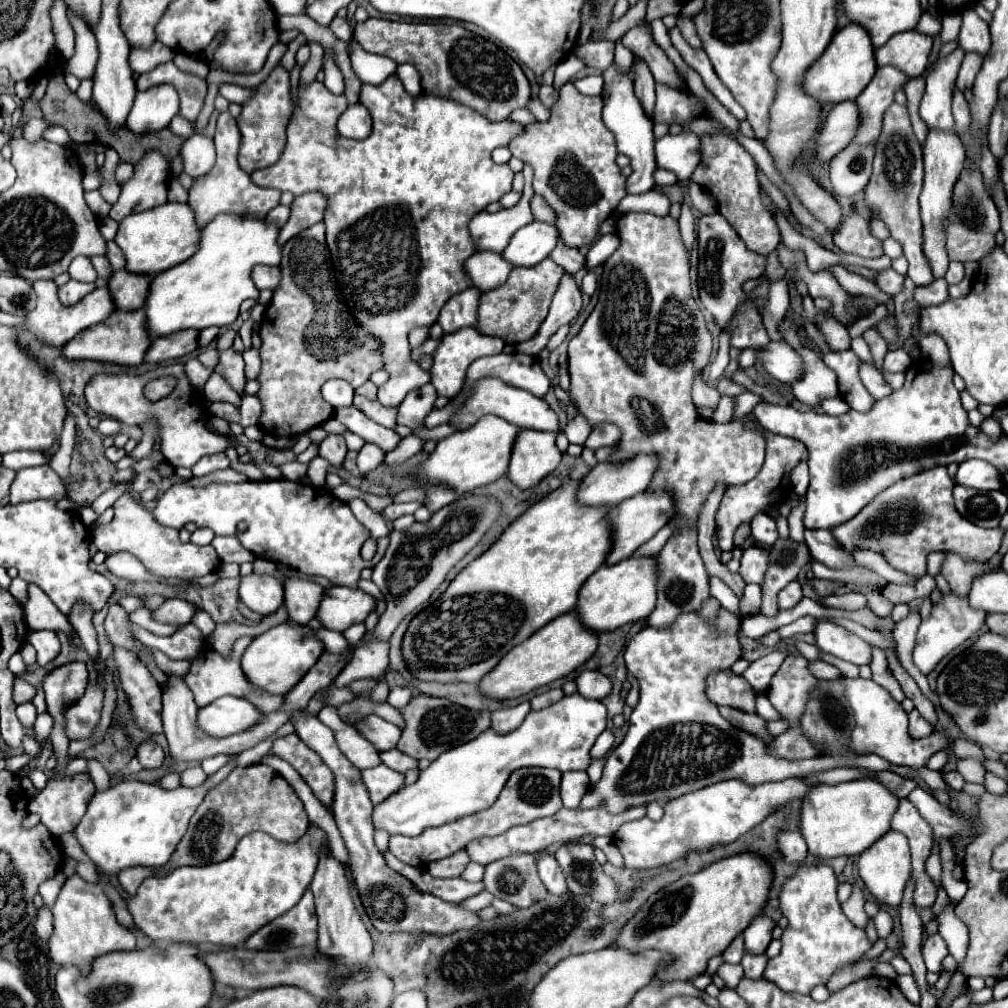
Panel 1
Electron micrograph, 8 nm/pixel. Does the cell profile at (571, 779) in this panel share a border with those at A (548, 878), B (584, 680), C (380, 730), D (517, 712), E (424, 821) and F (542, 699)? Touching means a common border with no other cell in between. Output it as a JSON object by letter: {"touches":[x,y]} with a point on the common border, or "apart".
{"A":"apart","B":"apart","C":"apart","D":"apart","E":{"touches":[573,770]},"F":"apart"}

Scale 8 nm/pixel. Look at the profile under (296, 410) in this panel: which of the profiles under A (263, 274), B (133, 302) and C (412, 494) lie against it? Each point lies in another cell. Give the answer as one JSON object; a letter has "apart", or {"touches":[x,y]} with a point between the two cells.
{"A":{"touches":[279,278]},"B":"apart","C":"apart"}

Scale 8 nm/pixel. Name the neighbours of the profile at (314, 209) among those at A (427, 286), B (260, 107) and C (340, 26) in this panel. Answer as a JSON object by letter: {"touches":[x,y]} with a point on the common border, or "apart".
{"A":{"touches":[323,199]},"B":"apart","C":"apart"}

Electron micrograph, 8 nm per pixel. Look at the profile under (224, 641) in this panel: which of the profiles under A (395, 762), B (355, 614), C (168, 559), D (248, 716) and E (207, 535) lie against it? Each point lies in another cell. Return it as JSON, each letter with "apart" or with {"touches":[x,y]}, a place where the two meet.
{"A":"apart","B":"apart","C":"apart","D":"apart","E":"apart"}

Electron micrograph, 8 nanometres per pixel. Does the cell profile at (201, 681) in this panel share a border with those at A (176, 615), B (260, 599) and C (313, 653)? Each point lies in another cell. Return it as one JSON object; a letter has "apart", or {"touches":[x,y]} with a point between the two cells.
{"A":"apart","B":"apart","C":{"touches":[248,680]}}

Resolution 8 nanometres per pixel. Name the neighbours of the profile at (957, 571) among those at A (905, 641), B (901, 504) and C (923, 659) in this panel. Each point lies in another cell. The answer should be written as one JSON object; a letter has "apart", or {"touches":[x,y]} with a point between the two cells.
{"A":"apart","B":{"touches":[965,556]},"C":{"touches":[958,593]}}

